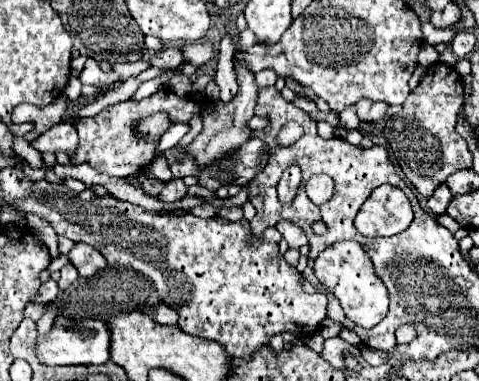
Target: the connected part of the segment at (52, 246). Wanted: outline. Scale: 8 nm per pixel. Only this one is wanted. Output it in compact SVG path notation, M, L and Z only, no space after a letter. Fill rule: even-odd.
M27 214L25 218L27 218L27 226L47 244L51 256L57 258L59 256L59 250L57 250L57 234L51 228L51 224L47 220L43 220L41 216L37 216L37 214Z

